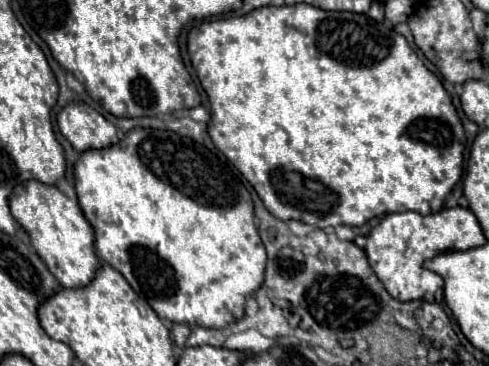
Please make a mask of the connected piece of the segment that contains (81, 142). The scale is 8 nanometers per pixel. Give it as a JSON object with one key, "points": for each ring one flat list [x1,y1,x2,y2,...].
{"points":[[73,102,73,104,67,104,59,116,57,116,57,124,59,124,59,130,61,134,71,142,71,146,77,150,77,152,87,152,91,148,95,150,101,150,101,148,109,148,113,144,119,142,117,138,117,128,107,122,99,112,95,112,91,106,83,104,83,102]]}

